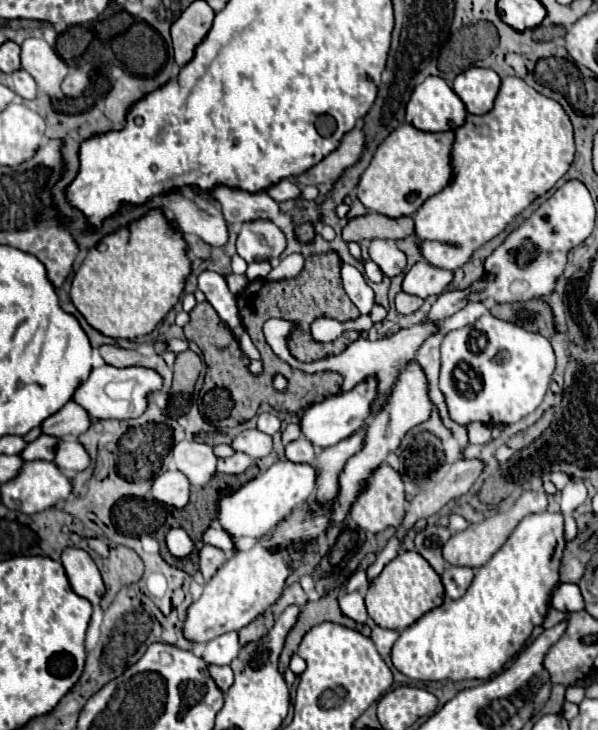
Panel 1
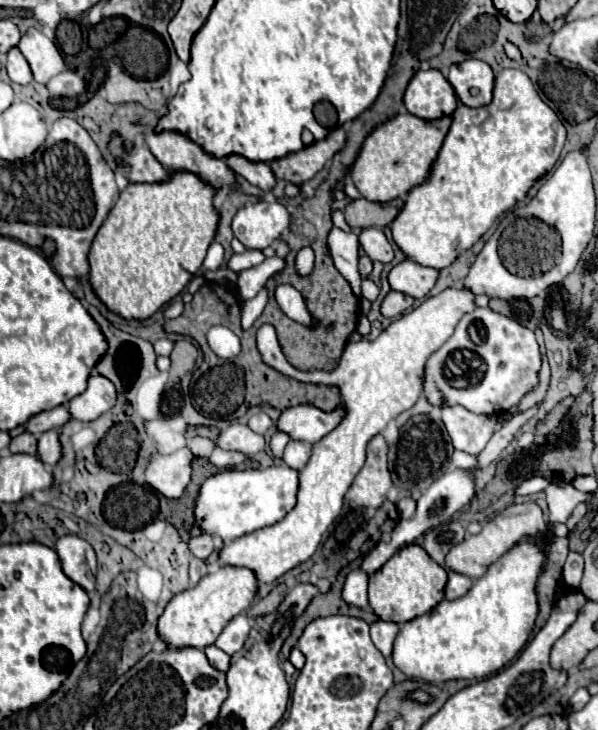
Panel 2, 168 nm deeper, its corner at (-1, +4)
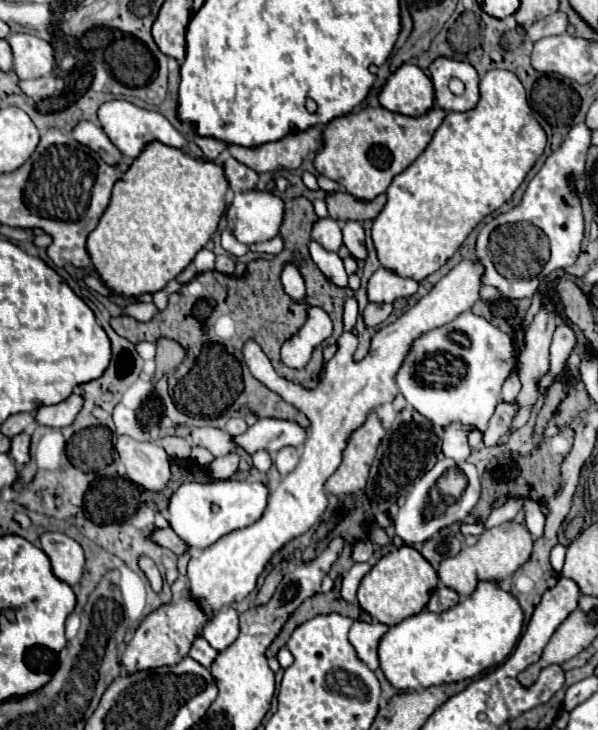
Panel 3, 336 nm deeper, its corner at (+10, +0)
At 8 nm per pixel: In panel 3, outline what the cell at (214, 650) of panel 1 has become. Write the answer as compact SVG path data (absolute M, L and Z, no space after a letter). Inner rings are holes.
M225 609L213 615L213 619L203 629L203 639L217 649L227 649L239 637L239 613L235 609Z

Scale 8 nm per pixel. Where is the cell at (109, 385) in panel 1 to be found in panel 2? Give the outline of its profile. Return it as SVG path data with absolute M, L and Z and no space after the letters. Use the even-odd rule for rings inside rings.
M94 373L88 379L88 389L68 403L68 413L72 415L72 419L88 423L106 413L114 405L114 401L116 401L114 385L106 377Z

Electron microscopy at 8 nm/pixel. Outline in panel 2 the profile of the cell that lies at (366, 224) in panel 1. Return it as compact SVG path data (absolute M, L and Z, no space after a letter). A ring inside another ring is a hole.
M364 197L350 201L344 209L346 215L346 223L350 227L386 227L390 225L390 221L394 221L394 217L398 215L398 211L402 209L402 199L392 199L388 203L372 203Z

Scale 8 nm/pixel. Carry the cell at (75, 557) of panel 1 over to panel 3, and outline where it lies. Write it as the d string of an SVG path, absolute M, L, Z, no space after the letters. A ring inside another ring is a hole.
M45 533L41 535L41 549L47 553L57 579L71 587L81 581L85 557L77 541L63 533Z

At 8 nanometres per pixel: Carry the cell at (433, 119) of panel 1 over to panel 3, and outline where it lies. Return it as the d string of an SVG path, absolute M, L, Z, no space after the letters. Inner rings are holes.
M405 63L389 75L379 103L393 113L421 117L433 107L435 89L431 79L417 65Z

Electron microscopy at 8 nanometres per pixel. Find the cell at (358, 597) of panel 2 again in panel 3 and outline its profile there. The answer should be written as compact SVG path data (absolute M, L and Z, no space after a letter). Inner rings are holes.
M355 563L347 575L343 577L343 583L341 583L341 597L347 601L347 603L357 603L357 589L359 589L359 583L363 579L363 575L371 569L369 563Z

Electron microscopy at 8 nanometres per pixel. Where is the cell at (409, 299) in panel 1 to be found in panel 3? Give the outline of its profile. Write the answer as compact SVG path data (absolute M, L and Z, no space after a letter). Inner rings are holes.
M369 303L363 311L363 319L365 319L365 325L367 327L375 327L379 323L383 323L393 311L393 305L391 303Z

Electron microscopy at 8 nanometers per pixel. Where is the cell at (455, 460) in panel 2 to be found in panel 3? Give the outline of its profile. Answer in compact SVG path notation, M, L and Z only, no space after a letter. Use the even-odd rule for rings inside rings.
M465 311L445 327L439 327L437 331L427 331L425 335L421 335L421 339L417 339L417 343L413 343L413 351L409 351L405 363L401 365L401 371L397 373L397 385L407 403L429 421L437 425L457 421L485 433L495 407L501 403L501 387L515 369L517 349L513 337L493 327L487 319Z

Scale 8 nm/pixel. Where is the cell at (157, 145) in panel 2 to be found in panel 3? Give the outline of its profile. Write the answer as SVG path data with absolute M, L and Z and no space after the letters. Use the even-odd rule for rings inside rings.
M115 99L115 101L103 103L103 105L99 107L99 121L101 121L103 131L109 135L109 139L113 139L113 143L119 147L119 151L121 151L125 157L129 157L129 159L137 159L137 157L141 155L141 151L143 151L151 141L159 141L159 143L163 143L163 145L189 151L185 137L183 137L161 113L135 107L135 105L129 103L129 101Z

